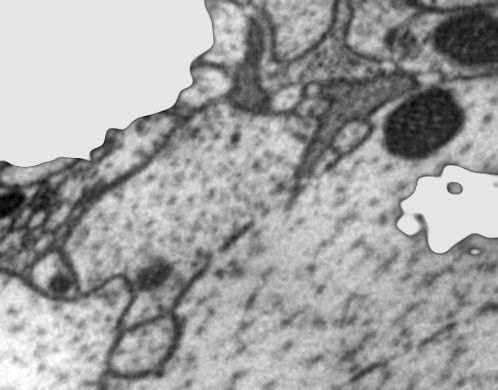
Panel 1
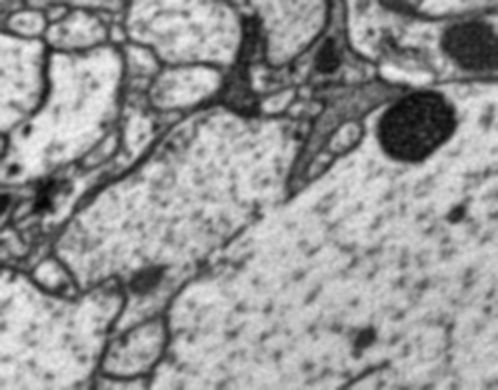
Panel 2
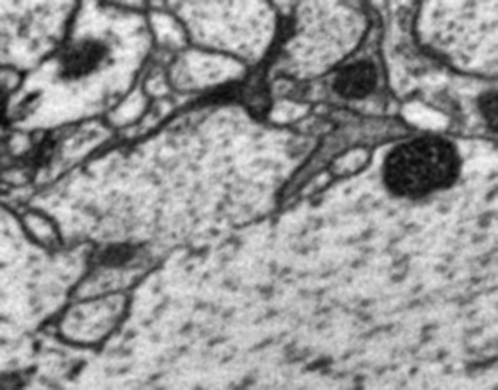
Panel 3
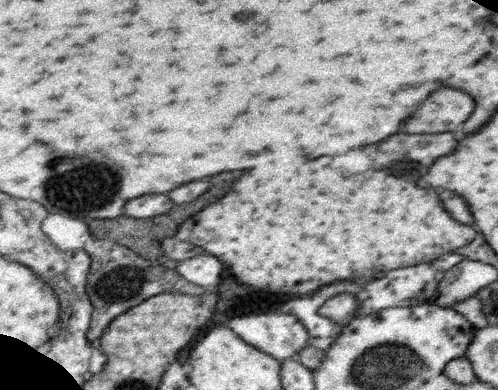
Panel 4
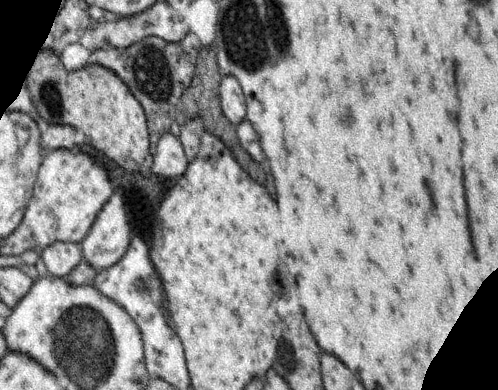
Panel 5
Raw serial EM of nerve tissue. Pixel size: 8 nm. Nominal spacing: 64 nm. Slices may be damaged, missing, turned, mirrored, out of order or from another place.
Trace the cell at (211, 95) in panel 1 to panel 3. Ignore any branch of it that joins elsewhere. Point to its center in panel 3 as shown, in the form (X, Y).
(197, 71)

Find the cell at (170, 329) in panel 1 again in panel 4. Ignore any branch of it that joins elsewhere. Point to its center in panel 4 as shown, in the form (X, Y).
(444, 109)

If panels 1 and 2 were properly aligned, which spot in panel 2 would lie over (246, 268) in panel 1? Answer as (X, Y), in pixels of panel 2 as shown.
(246, 268)

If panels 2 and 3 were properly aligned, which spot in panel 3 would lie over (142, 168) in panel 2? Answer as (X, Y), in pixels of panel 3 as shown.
(152, 143)

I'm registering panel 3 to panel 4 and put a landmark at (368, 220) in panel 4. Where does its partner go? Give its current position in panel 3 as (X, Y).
(128, 198)

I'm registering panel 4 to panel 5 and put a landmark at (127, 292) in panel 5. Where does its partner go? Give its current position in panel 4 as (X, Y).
(340, 322)

